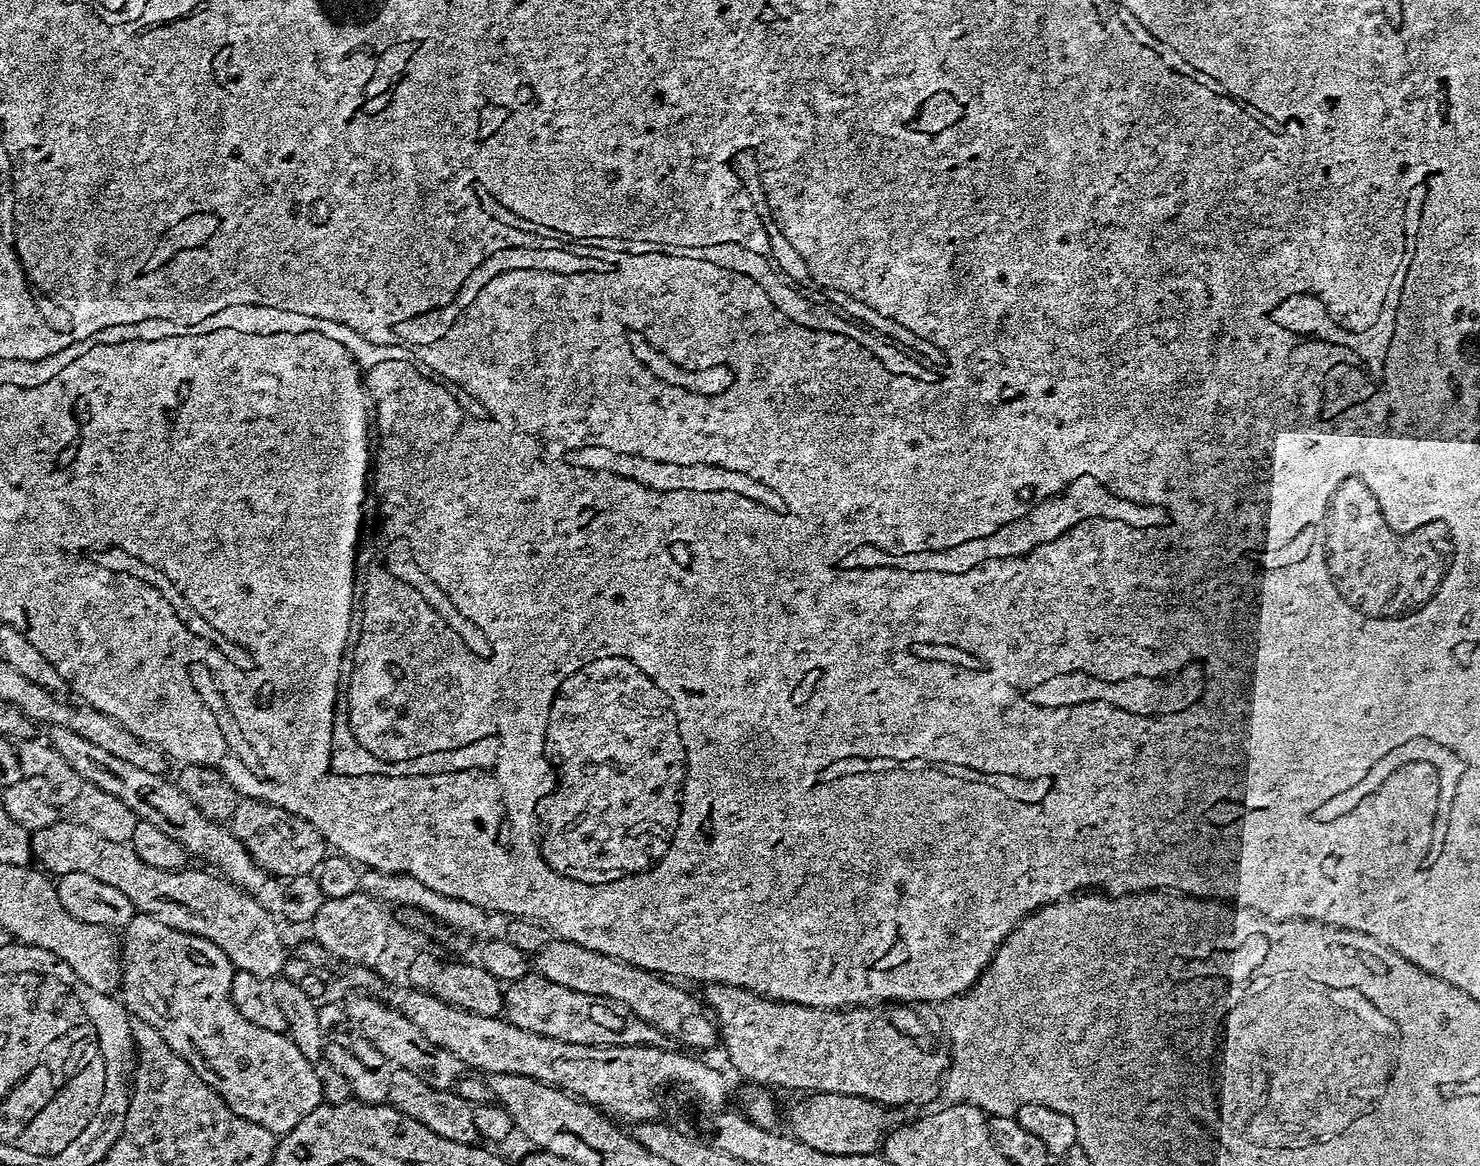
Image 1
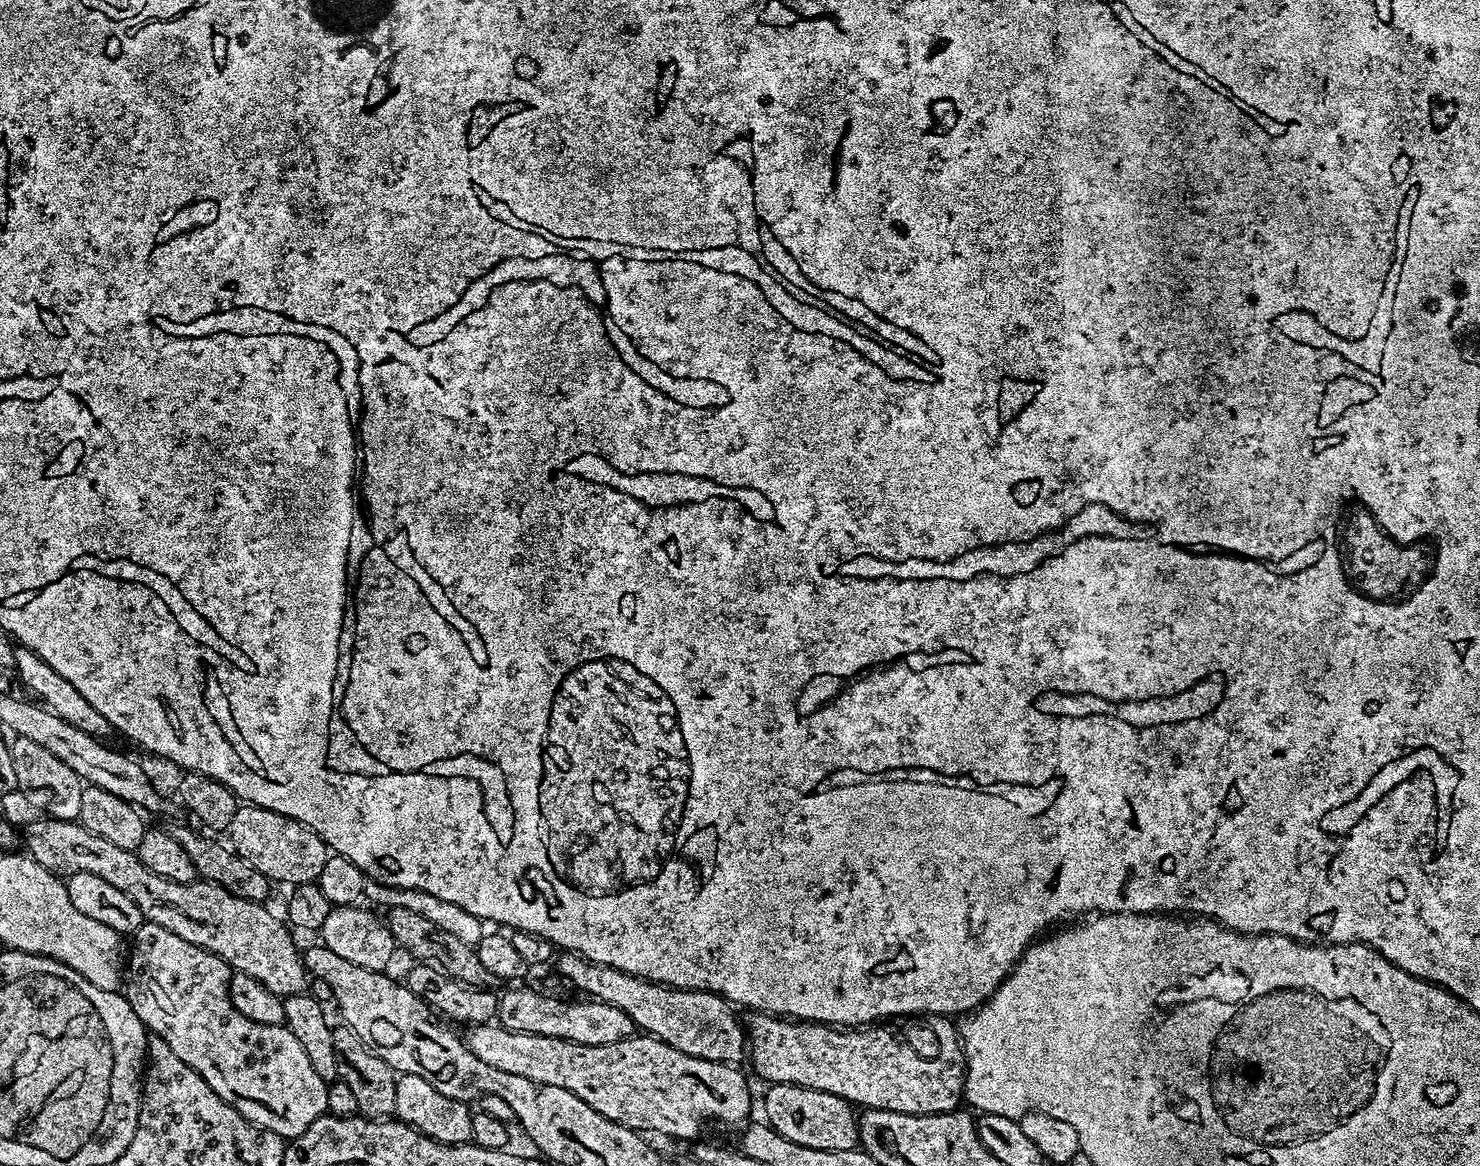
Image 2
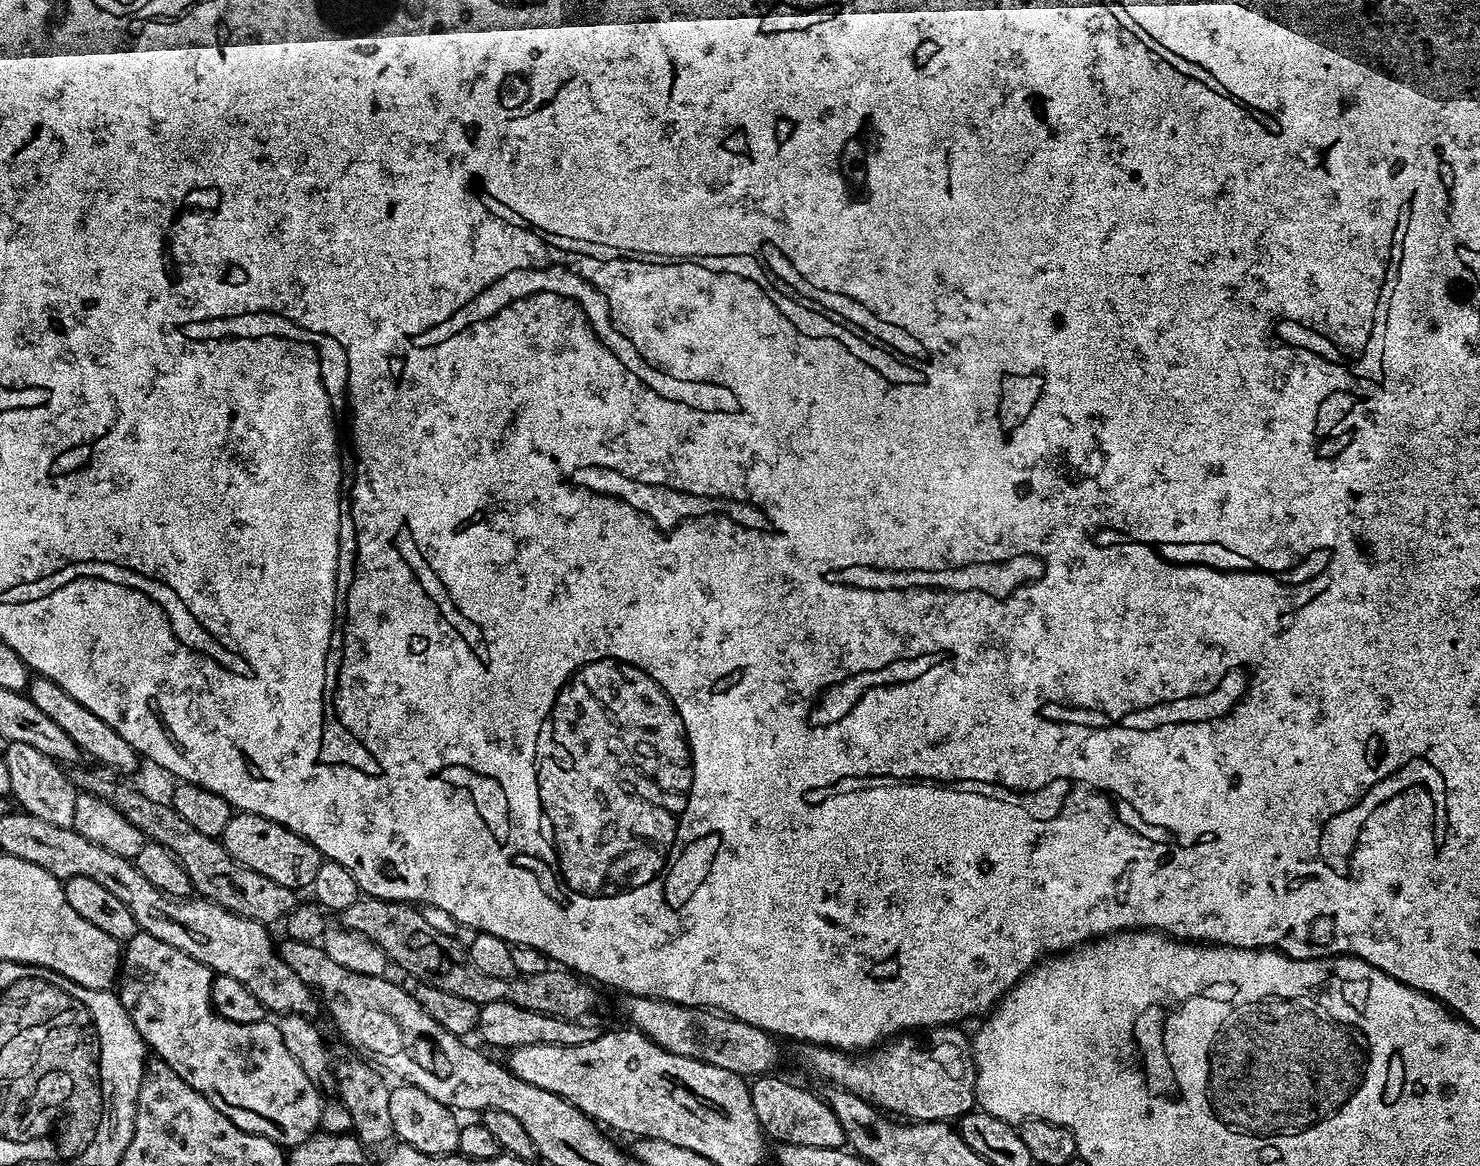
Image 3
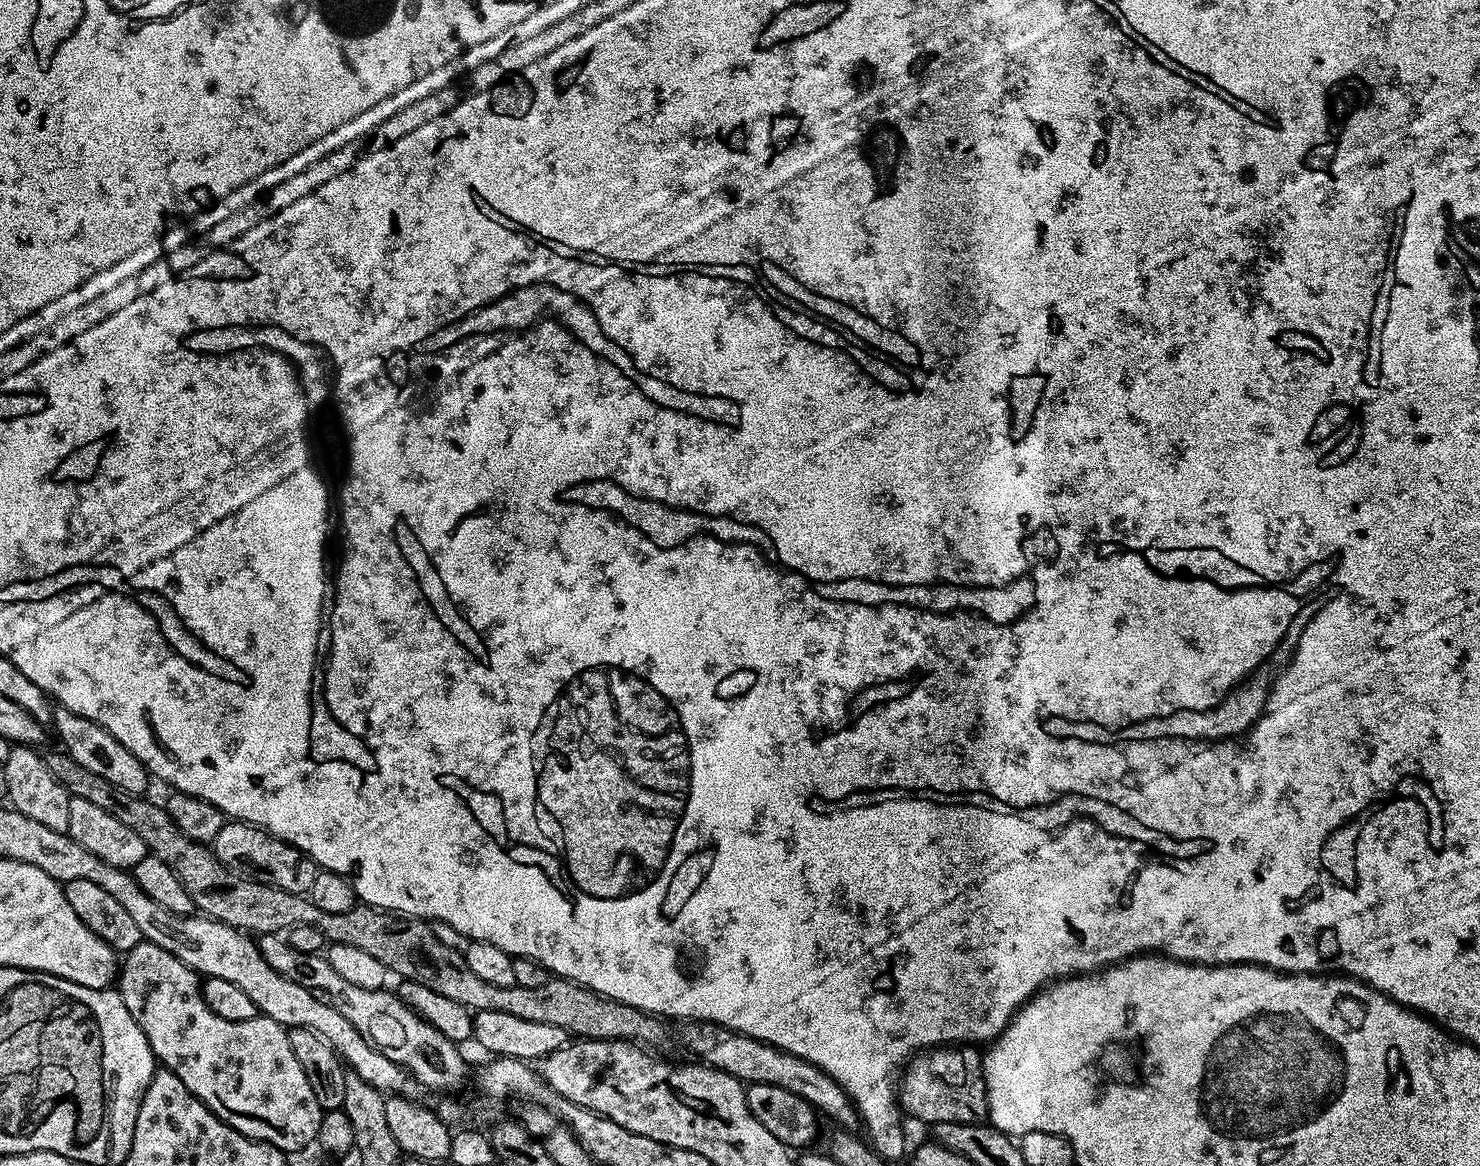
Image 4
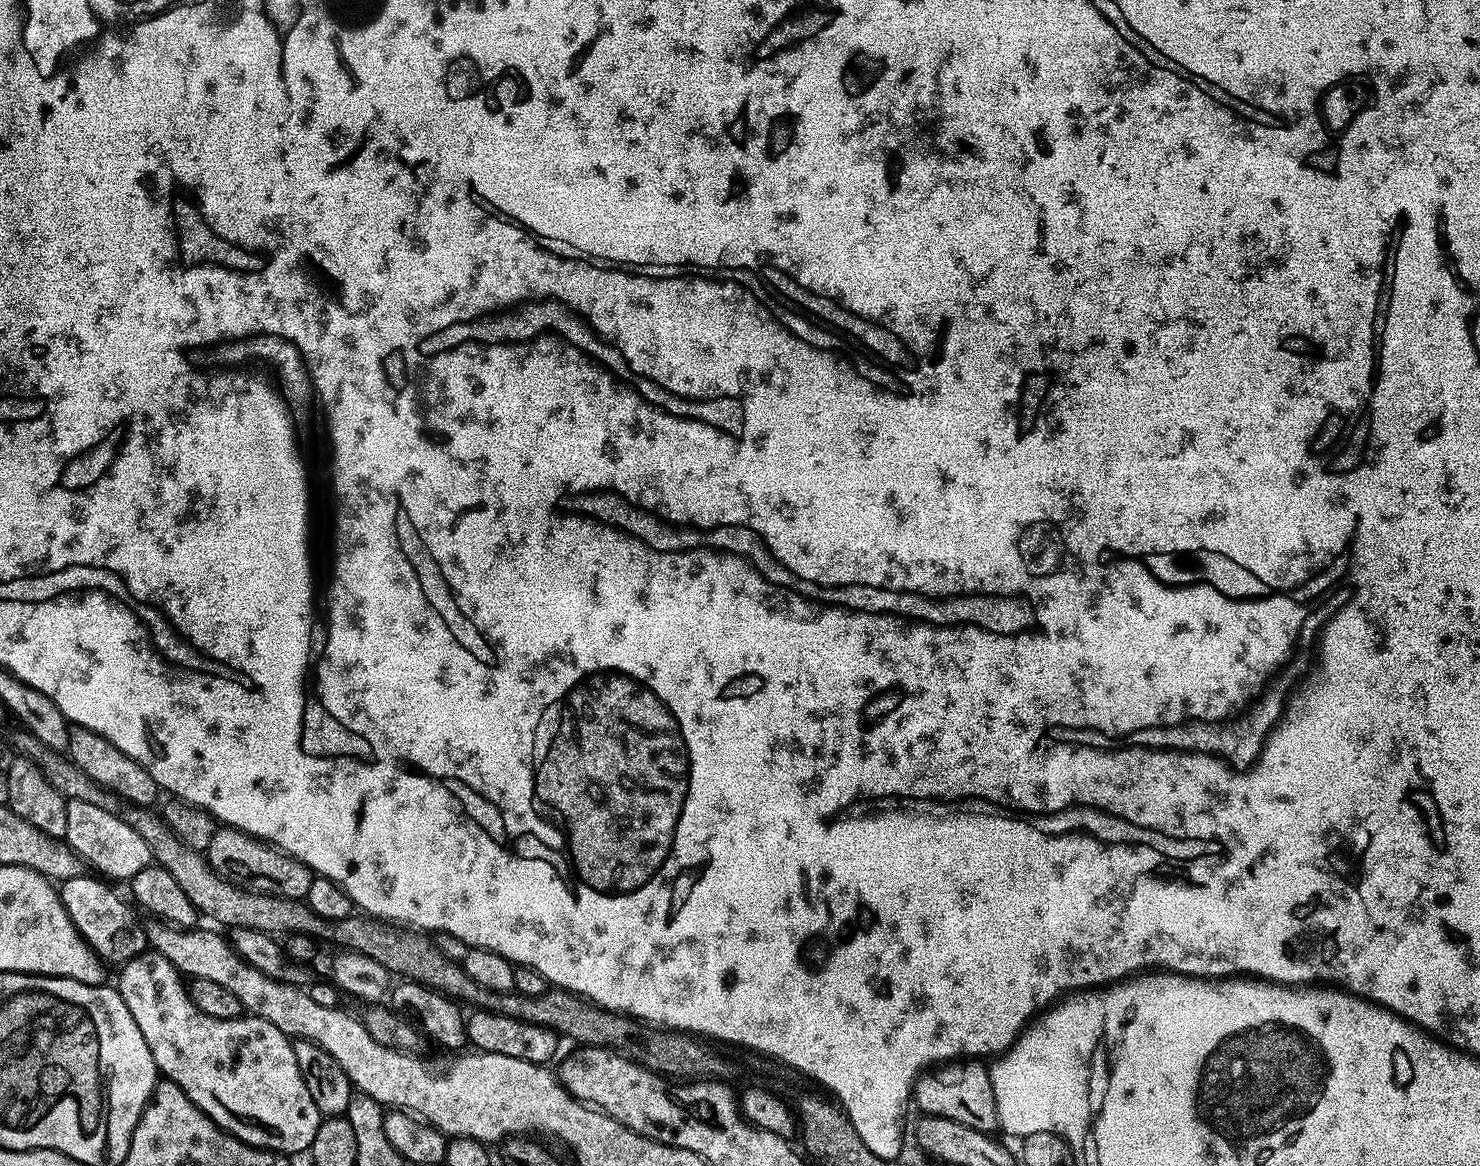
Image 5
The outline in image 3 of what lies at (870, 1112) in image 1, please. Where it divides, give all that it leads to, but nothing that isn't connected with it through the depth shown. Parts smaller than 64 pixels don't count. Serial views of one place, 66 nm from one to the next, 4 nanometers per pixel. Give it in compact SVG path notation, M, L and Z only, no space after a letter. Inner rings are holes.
M769 1074L755 1077L751 1081L752 1105L754 1114L758 1118L760 1127L764 1129L773 1141L781 1144L797 1144L798 1146L822 1146L823 1148L844 1148L846 1141L842 1122L838 1122L838 1114L834 1114L832 1107L828 1105L823 1095L811 1092L808 1088L799 1088L788 1080L783 1080L780 1074Z

